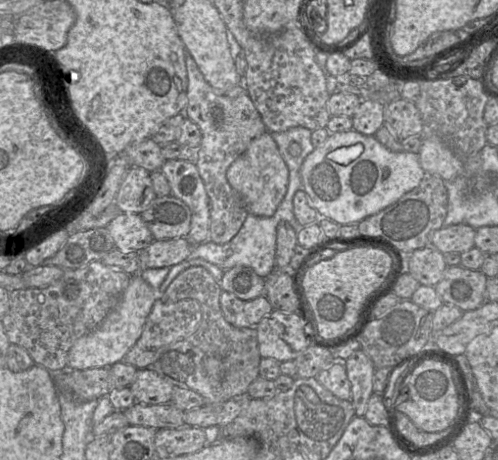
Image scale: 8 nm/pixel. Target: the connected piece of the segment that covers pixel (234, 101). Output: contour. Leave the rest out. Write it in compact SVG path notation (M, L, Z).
M187 52L185 61L188 104L184 114L198 125L202 134L201 144L197 148L196 166L209 197L210 241L225 244L239 232L248 215L242 200L227 180L227 169L245 152L254 138L267 130L244 85L224 94L218 93L208 84Z

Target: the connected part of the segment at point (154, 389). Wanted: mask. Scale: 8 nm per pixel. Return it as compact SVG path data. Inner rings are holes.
M150 368L138 369L129 386L136 402L147 405L170 402L174 385L161 378Z

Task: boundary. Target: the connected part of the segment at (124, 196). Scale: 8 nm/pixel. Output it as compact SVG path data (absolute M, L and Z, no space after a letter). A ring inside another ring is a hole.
M131 166L120 184L114 203L120 212L140 214L156 197L150 172Z

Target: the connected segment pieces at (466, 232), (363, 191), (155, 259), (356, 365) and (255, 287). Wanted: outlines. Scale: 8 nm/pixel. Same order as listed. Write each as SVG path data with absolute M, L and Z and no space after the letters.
M467 224L443 226L431 235L429 245L441 253L463 253L475 247L476 229Z
M354 129L330 133L324 143L304 159L300 169L302 189L320 218L331 219L339 225L359 223L392 205L404 194L416 188L424 173L418 153L393 152L383 146L374 135L364 135Z
M186 237L154 240L139 252L140 270L176 265L188 259L194 246Z
M362 349L352 353L343 364L351 386L351 402L354 407L355 415L363 417L368 400L374 393L374 364Z
M235 266L224 272L220 288L242 300L252 300L264 295L264 278L250 267Z

